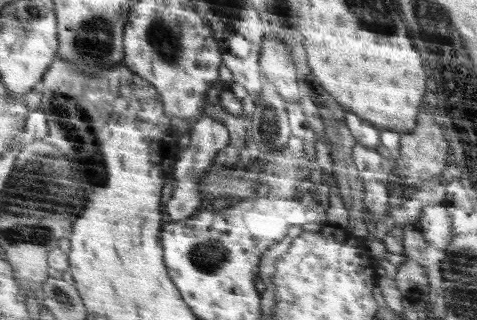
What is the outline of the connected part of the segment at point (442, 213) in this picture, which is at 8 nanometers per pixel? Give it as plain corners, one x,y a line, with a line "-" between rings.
441,204
423,208
416,227
427,245
445,250
454,237
455,225
448,207

